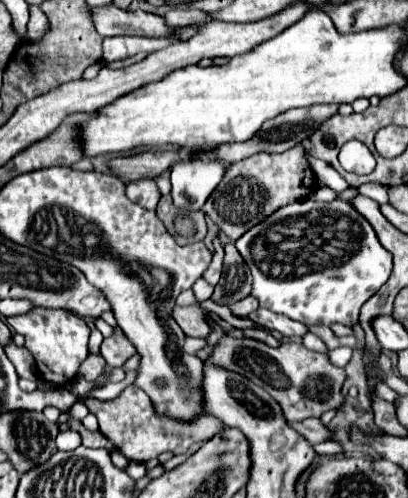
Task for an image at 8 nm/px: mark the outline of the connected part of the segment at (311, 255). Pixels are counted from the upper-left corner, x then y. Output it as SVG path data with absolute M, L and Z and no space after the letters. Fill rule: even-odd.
M306 199L280 207L274 211L274 215L246 231L236 241L236 249L244 257L246 265L250 265L254 277L252 295L262 303L262 307L306 325L344 323L352 327L358 321L360 307L388 281L388 271L392 271L392 255L378 243L370 223L358 215L350 203L340 199L330 203L316 203Z

